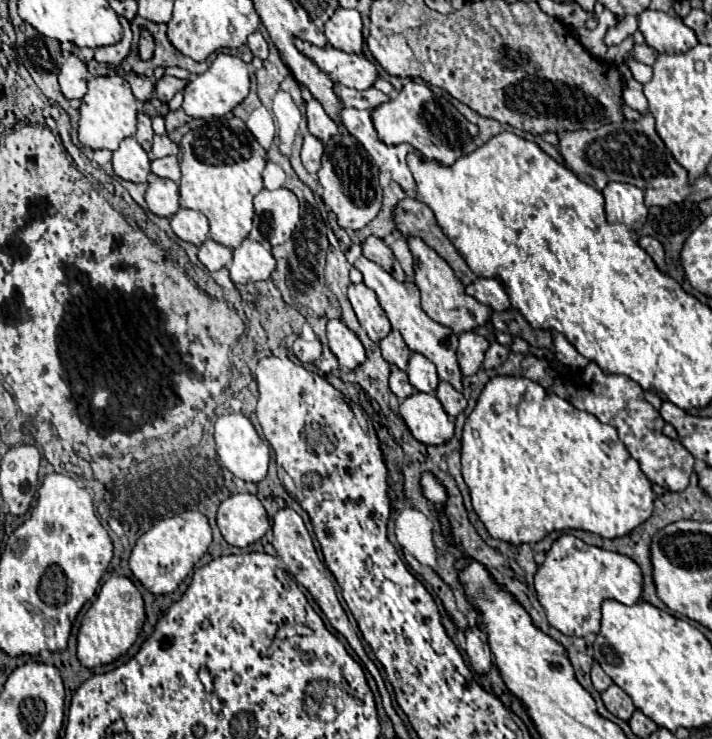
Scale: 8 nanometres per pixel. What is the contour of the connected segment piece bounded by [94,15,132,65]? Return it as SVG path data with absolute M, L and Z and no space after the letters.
M118 15L120 25L122 25L122 39L114 45L106 45L106 47L98 47L94 49L94 59L100 63L112 63L118 65L130 51L130 43L132 43L132 31L130 31L130 23L128 19L124 19L122 15Z

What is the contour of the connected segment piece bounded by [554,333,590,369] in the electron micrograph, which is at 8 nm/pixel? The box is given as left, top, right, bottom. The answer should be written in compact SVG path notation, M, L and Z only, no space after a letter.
M556 333L554 335L554 353L558 357L558 361L562 365L568 365L568 367L578 367L578 369L584 369L590 361L586 357L582 357L574 345L562 335L562 333Z

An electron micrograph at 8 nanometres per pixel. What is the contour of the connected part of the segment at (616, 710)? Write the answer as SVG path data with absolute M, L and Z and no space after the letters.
M610 685L606 691L602 691L602 701L604 701L606 709L622 721L628 721L636 709L632 699L628 697L628 693L624 693L618 685Z

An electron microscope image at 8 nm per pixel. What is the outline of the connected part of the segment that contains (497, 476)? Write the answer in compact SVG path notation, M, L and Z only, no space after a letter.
M496 375L482 389L482 393L480 393L480 397L476 401L476 407L468 415L468 419L464 423L464 431L462 431L462 477L464 477L464 481L466 481L468 489L470 489L474 511L478 513L478 517L482 519L482 523L486 525L488 533L494 539L502 539L502 541L508 541L508 543L514 543L514 545L536 543L544 535L548 535L550 531L566 531L566 529L584 529L584 531L598 533L598 535L608 537L608 539L622 537L622 535L630 533L634 527L638 527L640 523L644 523L652 515L652 505L654 505L652 483L640 471L638 461L630 457L628 449L618 439L616 429L612 425L600 423L592 413L578 411L566 399L562 399L562 397L558 397L554 393L546 393L546 389L540 383L534 383L534 381L526 379L526 377Z

